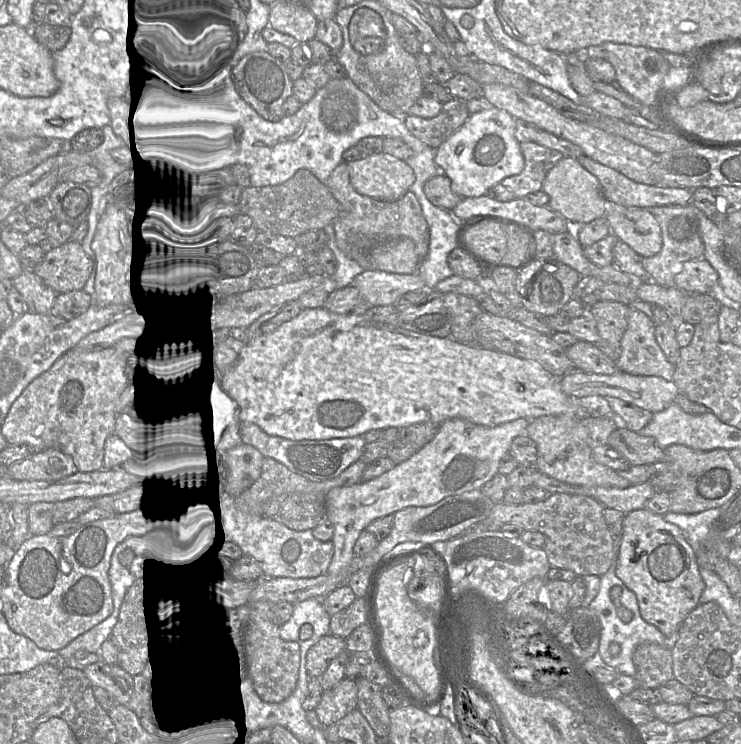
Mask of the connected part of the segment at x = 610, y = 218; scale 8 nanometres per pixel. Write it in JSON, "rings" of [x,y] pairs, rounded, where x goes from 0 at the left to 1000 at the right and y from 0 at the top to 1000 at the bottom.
{"rings":[[[821,273],[816,293],[823,312],[865,345],[880,345],[893,335],[891,302],[874,281]]]}

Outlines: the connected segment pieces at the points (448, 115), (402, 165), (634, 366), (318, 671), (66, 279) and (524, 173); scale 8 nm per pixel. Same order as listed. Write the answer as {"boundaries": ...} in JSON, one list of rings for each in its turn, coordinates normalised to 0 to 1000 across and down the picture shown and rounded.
{"boundaries":[[[[609,130],[596,138],[592,152],[583,159],[548,155],[545,165],[553,179],[576,196],[590,200],[617,176],[634,156],[629,137]]],[[[517,204],[468,219],[472,246],[489,262],[530,272],[559,246],[557,228],[547,216]]],[[[852,414],[848,422],[848,437],[838,456],[838,476],[830,487],[834,497],[860,505],[888,505],[907,512],[911,491],[906,489],[884,454],[884,435],[866,418]]],[[[447,852],[433,856],[413,878],[412,897],[417,911],[432,910],[445,890],[466,875],[466,859]]],[[[94,323],[63,337],[58,349],[45,360],[46,367],[77,395],[111,390],[126,360],[124,348],[115,340],[111,327]]],[[[719,190],[702,192],[702,202],[707,214],[706,228],[680,239],[675,247],[691,257],[695,266],[710,266],[715,259],[731,255],[740,230],[761,210]]]]}

